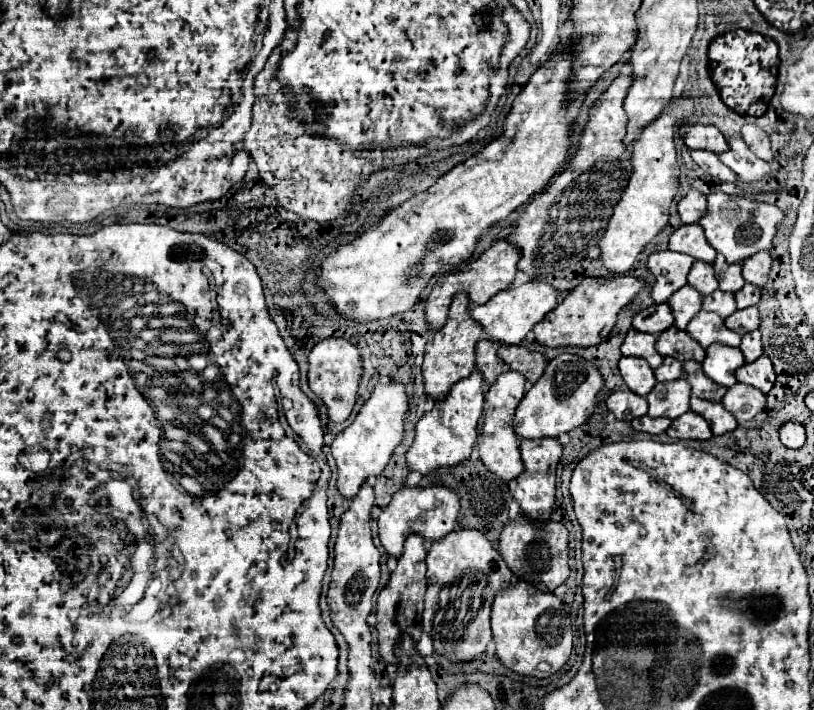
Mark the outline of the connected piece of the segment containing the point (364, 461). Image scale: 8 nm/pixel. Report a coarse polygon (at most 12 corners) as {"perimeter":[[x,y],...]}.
{"perimeter":[[375,385],[331,443],[337,489],[355,497],[403,439],[409,395]]}

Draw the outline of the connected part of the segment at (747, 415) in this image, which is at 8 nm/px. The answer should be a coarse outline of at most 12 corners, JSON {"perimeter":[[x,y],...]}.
{"perimeter":[[737,383],[721,403],[739,423],[763,409],[765,395]]}

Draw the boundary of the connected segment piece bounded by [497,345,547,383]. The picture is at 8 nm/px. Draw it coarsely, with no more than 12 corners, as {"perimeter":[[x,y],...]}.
{"perimeter":[[499,345],[501,359],[529,381],[543,375],[545,357],[523,345]]}

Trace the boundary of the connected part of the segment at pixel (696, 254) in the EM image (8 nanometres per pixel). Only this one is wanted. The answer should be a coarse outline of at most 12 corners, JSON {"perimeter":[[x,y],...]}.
{"perimeter":[[681,225],[669,249],[711,263],[717,251],[705,239],[703,227]]}

